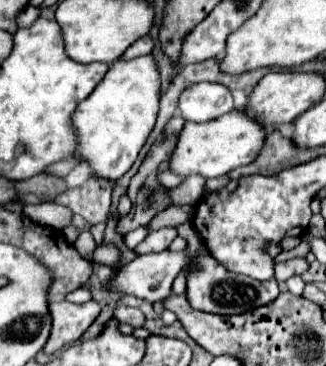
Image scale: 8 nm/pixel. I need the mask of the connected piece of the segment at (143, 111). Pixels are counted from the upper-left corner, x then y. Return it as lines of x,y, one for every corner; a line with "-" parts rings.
150,55
132,61
118,59
110,65
106,77
72,115
72,129
76,135
74,157
92,169
92,177
118,181
132,167
156,123
158,99
160,75

